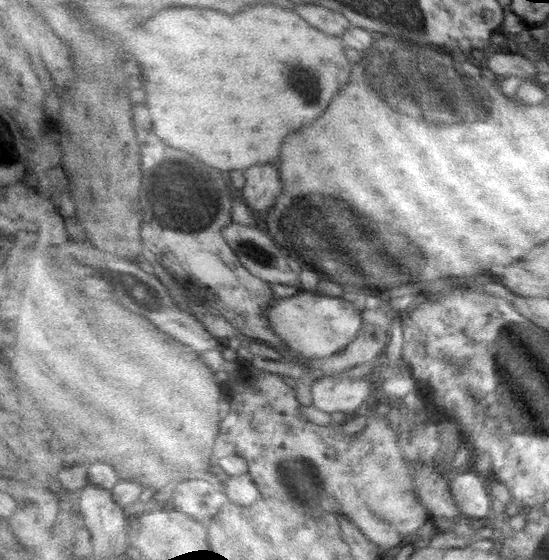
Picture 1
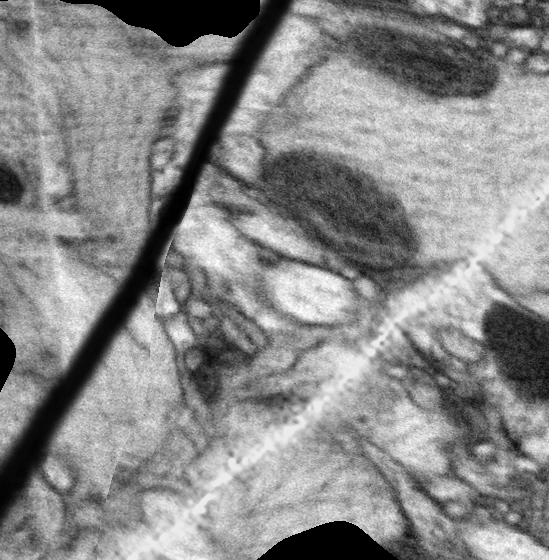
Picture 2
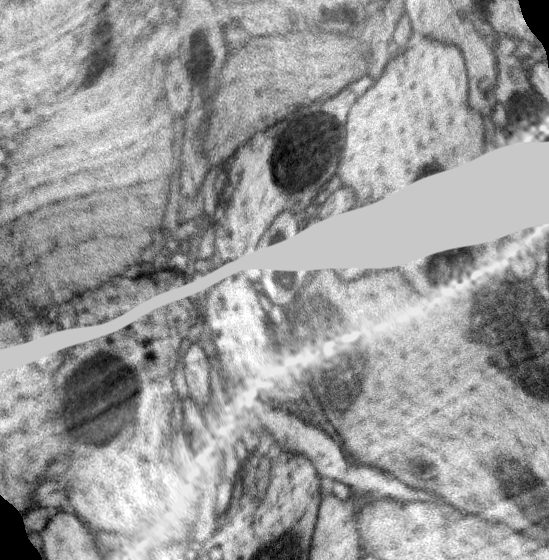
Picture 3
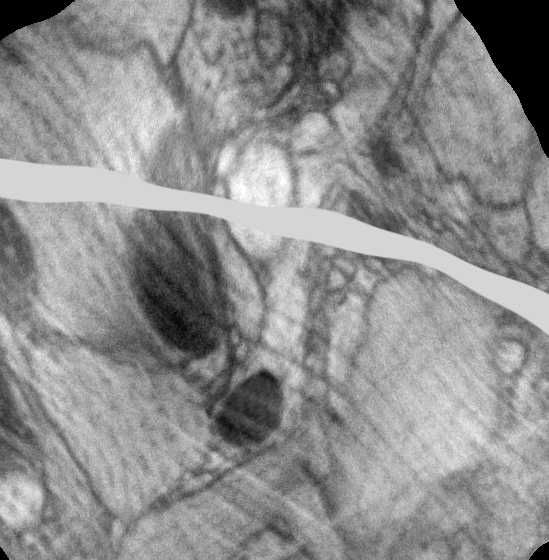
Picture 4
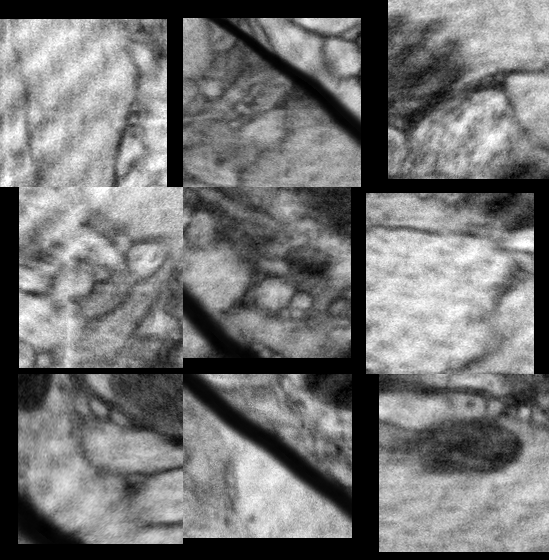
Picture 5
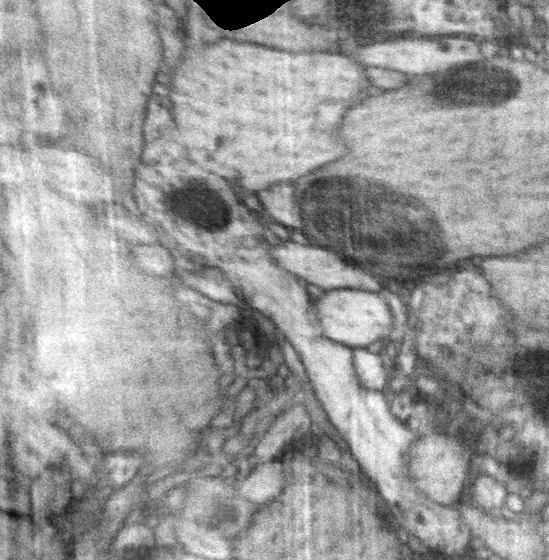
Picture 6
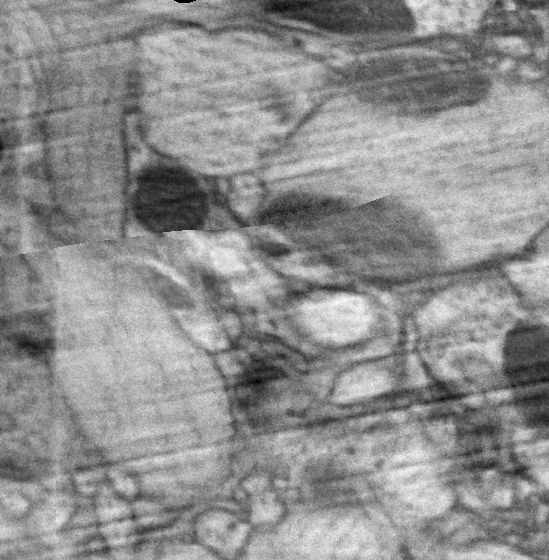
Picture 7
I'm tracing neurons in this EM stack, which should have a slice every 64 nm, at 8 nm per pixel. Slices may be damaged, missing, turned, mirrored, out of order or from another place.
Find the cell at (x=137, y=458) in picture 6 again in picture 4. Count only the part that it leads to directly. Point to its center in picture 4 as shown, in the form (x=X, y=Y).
(x=508, y=355)

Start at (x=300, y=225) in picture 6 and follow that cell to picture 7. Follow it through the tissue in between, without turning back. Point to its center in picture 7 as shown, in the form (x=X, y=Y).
(x=244, y=202)

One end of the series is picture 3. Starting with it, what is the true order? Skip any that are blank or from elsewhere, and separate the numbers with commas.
3, 1, 7, 2, 4, 5, 6

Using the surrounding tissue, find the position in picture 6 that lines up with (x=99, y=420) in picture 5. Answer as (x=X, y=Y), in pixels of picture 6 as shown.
(x=281, y=239)

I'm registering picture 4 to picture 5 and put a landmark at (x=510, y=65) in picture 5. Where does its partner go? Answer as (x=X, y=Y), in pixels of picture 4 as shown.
(x=153, y=74)

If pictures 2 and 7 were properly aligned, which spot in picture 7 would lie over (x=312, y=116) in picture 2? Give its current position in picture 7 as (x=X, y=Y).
(x=314, y=153)

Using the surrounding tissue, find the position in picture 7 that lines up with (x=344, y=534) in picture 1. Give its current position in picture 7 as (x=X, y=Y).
(x=372, y=522)

